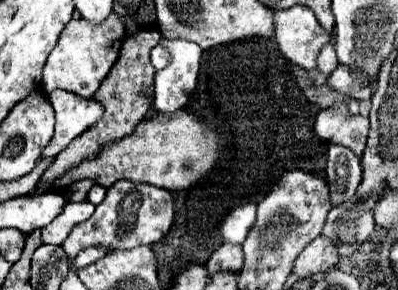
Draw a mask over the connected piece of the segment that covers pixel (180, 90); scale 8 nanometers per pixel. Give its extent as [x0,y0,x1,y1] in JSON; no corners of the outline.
[154,39,202,113]

